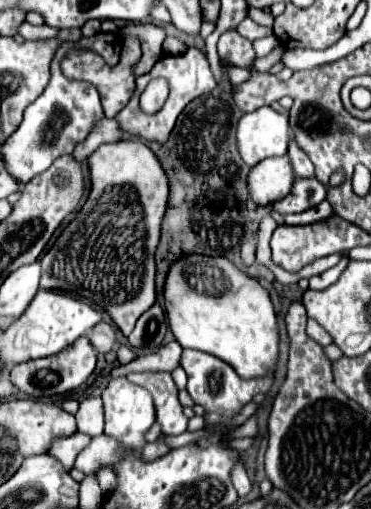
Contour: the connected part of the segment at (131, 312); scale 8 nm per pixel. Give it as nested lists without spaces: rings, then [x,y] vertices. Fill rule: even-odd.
[[[138,139],[106,143],[88,157],[88,163],[92,175],[90,197],[86,205],[78,211],[78,215],[72,219],[72,223],[56,239],[54,247],[42,257],[40,287],[66,291],[70,295],[88,299],[104,307],[114,319],[114,323],[122,329],[122,333],[130,335],[138,317],[156,303],[154,255],[160,243],[164,213],[168,209],[168,175],[164,175],[164,167],[160,167],[160,161],[156,159],[154,151]]]

